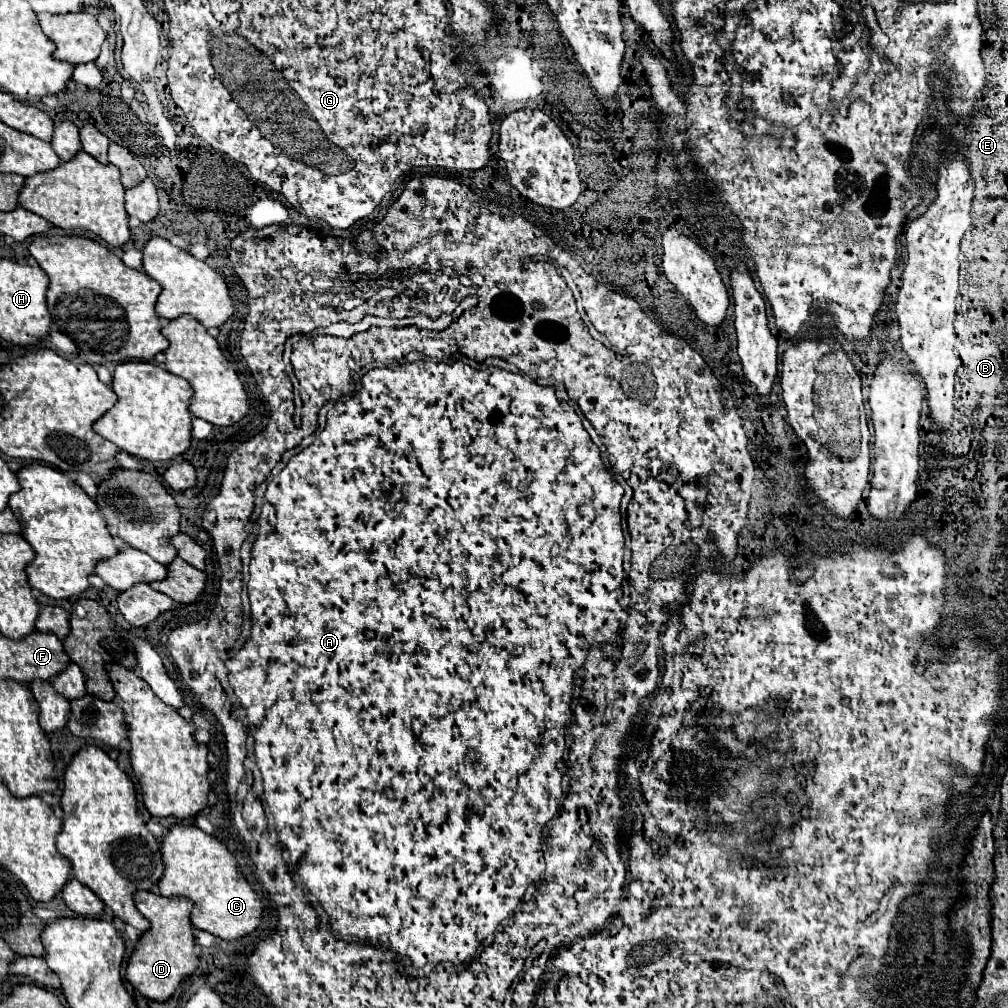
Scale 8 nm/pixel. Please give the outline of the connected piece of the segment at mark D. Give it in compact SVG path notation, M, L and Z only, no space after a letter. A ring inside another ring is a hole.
M138 891L134 895L134 903L140 909L140 913L152 923L152 927L148 933L142 935L138 947L134 949L126 969L126 979L144 997L164 1003L174 995L176 987L196 971L200 963L200 949L196 945L194 925L190 921L192 901L184 897L168 899L148 891Z

